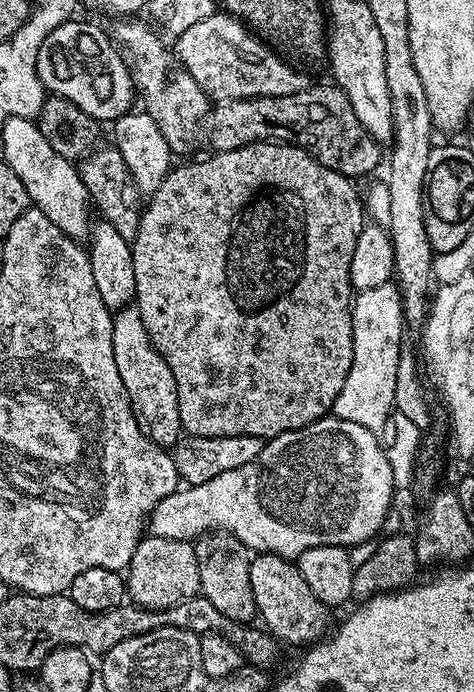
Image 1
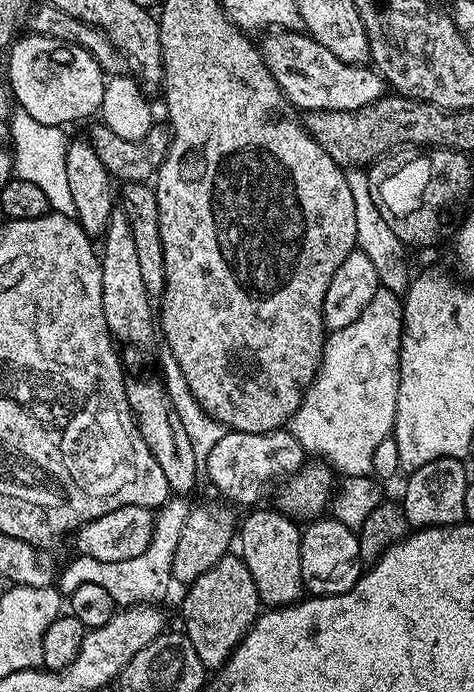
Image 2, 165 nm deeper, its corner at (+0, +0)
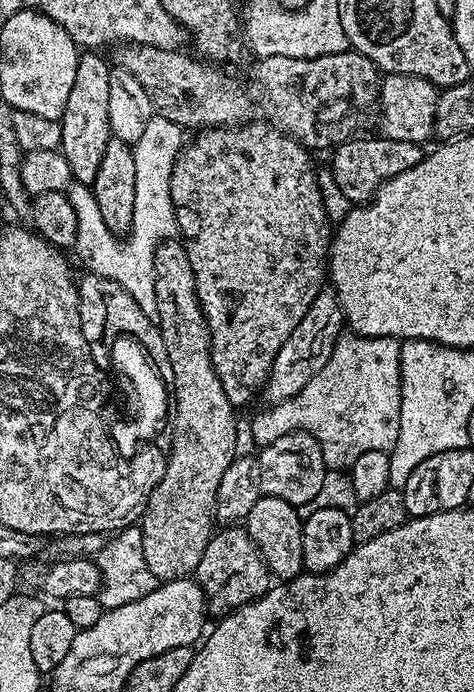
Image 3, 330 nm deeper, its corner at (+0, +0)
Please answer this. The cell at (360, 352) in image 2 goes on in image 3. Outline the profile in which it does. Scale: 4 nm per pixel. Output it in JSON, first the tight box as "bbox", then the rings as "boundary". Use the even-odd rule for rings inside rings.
{"bbox":[252,335,400,470],"boundary":[[[341,335],[332,347],[330,358],[296,396],[271,405],[261,416],[252,420],[252,440],[256,446],[273,444],[291,432],[308,432],[320,444],[325,469],[348,470],[360,454],[367,451],[391,453],[398,442],[400,429],[400,345],[394,336]]]}

